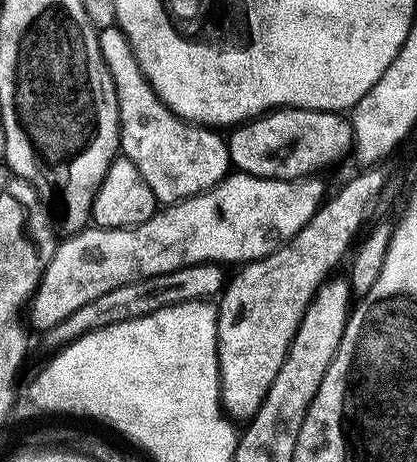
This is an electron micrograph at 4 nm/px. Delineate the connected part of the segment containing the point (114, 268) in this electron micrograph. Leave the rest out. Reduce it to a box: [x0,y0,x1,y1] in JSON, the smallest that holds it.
[29,173,324,333]

